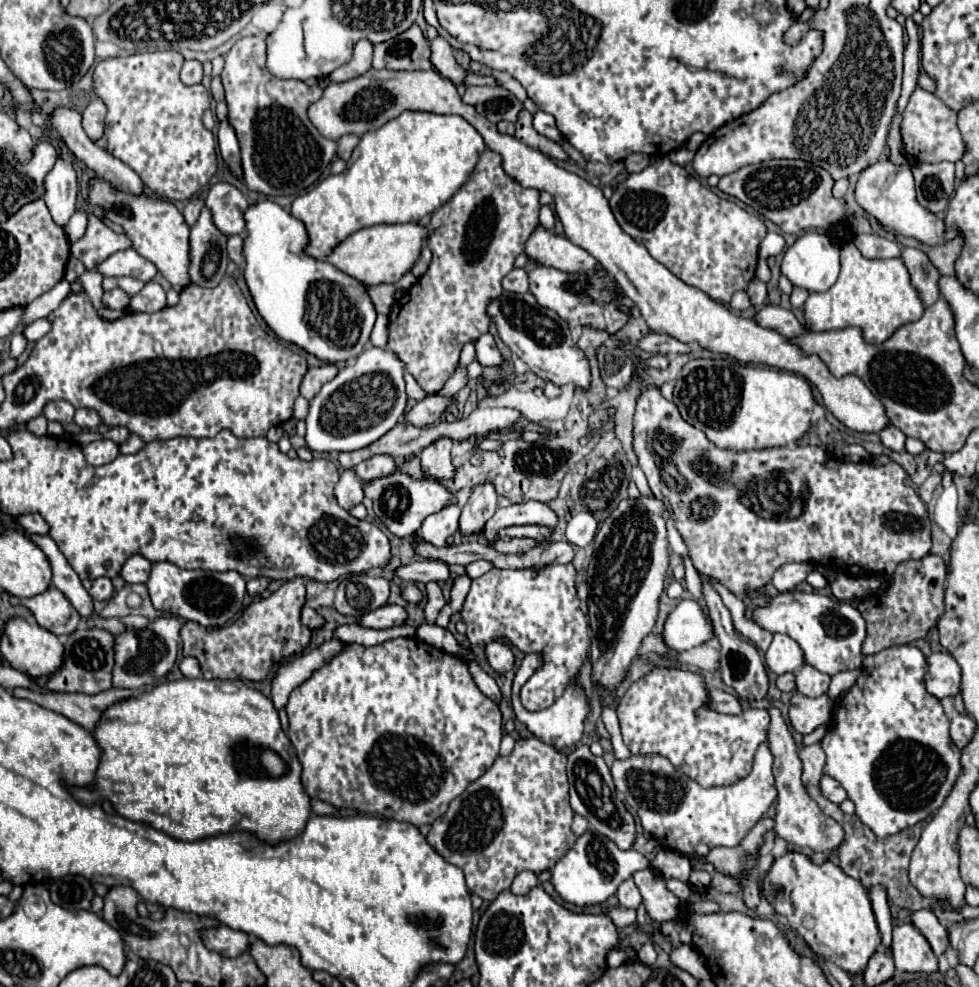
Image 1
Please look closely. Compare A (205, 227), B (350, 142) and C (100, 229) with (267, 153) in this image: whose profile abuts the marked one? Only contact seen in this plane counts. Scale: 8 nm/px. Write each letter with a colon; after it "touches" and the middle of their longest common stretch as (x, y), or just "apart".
A: apart
B: touches (337, 148)
C: apart

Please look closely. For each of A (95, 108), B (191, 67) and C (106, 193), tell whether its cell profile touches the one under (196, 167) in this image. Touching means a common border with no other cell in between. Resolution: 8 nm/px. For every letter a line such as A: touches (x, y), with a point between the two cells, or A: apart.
A: touches (105, 114)
B: touches (182, 81)
C: touches (161, 197)

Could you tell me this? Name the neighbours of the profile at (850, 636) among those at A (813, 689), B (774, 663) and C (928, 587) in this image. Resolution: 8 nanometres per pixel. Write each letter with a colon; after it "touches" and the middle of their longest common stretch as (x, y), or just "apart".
A: touches (818, 669)
B: touches (795, 641)
C: touches (866, 626)

